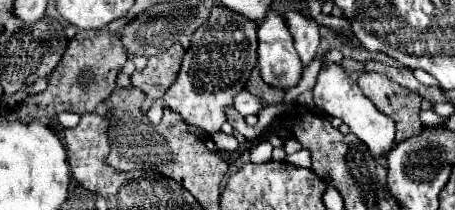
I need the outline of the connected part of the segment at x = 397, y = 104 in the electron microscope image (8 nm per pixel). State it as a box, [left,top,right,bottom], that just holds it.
[358,72,422,144]

